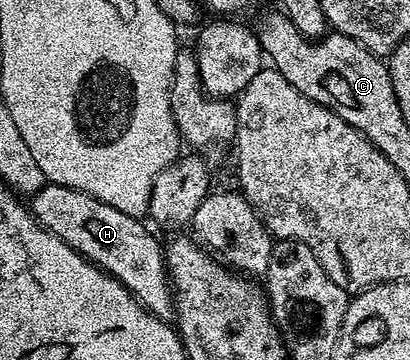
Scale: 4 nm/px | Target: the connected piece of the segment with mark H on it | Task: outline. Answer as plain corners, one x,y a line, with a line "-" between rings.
49,183
31,196
30,210
46,229
64,240
77,253
84,255
94,265
101,267
106,273
112,274
147,310
161,317
171,314
172,291
165,268
165,252
161,242
158,243
157,239
148,231
144,225
145,222
118,211
110,204
101,203
86,192

